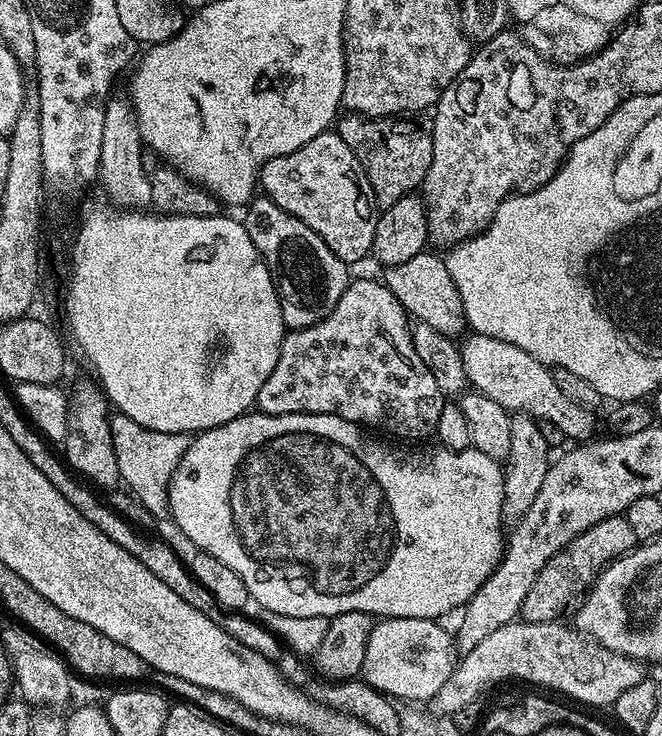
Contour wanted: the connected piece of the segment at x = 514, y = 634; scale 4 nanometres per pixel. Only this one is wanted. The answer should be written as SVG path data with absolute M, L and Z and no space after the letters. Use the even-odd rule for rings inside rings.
M520 618L511 624L502 626L502 630L494 630L494 634L489 634L484 641L478 642L474 650L463 653L459 657L456 669L442 686L442 690L438 690L438 694L432 696L430 708L435 715L455 717L457 715L455 712L470 707L479 698L480 692L494 687L499 680L510 679L511 676L517 676L520 680L529 680L532 684L541 684L540 688L544 690L553 688L556 692L565 692L566 695L573 696L574 699L581 700L584 704L612 706L615 705L618 694L630 690L630 686L645 679L644 668L645 665L641 661L631 660L629 656L603 648L595 640L589 640L587 636L577 632L575 627L568 625L567 628L564 622L539 624Z

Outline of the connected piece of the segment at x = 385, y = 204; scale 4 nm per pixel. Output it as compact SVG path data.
M355 114L339 117L342 142L354 150L372 187L375 203L381 209L389 208L398 198L413 195L423 185L426 170L430 170L430 158L434 154L432 129L427 123L415 124L412 120L415 119Z

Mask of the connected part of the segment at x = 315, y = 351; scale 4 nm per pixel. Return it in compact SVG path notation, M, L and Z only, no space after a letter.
M353 279L348 285L348 289L342 294L342 298L338 298L338 306L334 306L334 310L326 318L322 318L322 322L318 322L314 326L306 326L305 328L293 328L285 335L282 342L282 350L280 351L280 357L278 358L278 366L274 366L274 374L270 374L270 378L266 378L266 382L262 382L262 390L258 390L258 398L255 402L255 407L259 411L266 414L274 414L275 416L281 416L282 414L298 414L299 412L309 412L310 414L330 414L331 416L340 416L344 420L349 420L352 424L358 424L368 430L376 430L372 428L385 428L388 432L397 432L400 436L409 436L409 441L420 442L416 440L424 440L427 436L431 437L435 433L438 426L438 414L442 414L444 405L446 403L445 393L441 392L438 382L434 382L434 374L430 374L430 370L426 370L426 366L422 363L422 358L418 358L418 350L414 348L414 342L412 341L412 330L410 327L410 317L404 308L400 305L398 298L389 290L383 282L379 279L376 280L356 280Z

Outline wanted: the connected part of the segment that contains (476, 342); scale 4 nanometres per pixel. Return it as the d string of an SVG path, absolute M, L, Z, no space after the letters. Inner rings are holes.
M468 334L463 340L464 344L459 345L460 357L466 366L468 383L475 391L498 402L498 406L505 408L509 414L524 413L536 421L553 423L569 441L593 439L597 413L566 398L566 394L558 390L558 382L554 382L553 369L549 365L535 360L526 350L493 336Z

